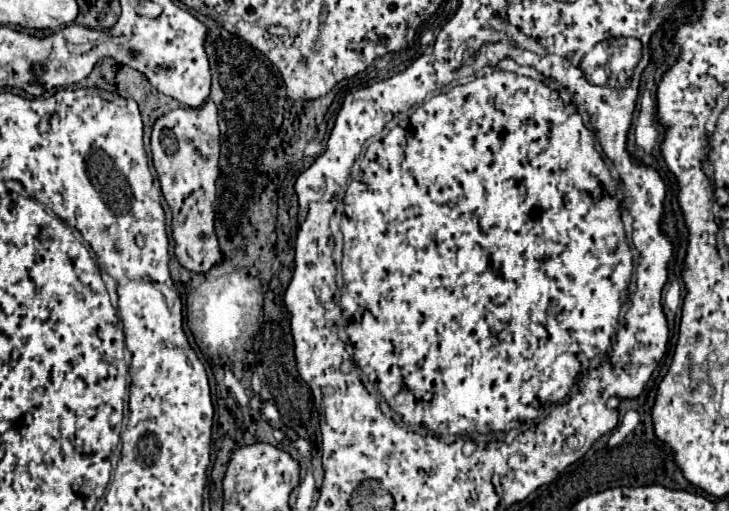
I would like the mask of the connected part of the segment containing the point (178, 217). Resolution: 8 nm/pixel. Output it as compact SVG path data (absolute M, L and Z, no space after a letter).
M207 100L199 108L175 108L163 114L155 120L151 132L153 166L161 182L163 198L173 212L175 256L183 268L195 274L205 274L213 264L221 260L214 227L216 180L219 176L217 162L221 154L221 134L217 120L215 102Z

